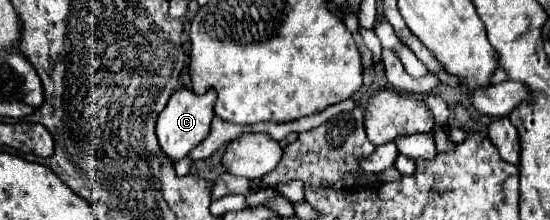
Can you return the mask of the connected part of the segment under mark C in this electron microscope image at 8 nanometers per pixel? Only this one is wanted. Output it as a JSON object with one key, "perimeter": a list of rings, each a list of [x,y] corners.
{"perimeter":[[[180,88],[172,94],[170,102],[166,104],[166,108],[162,110],[162,114],[158,116],[158,122],[156,122],[158,144],[172,162],[182,160],[194,146],[198,146],[210,134],[210,122],[214,118],[214,100],[216,100],[214,90],[206,92],[204,96],[196,96],[188,88]]]}

